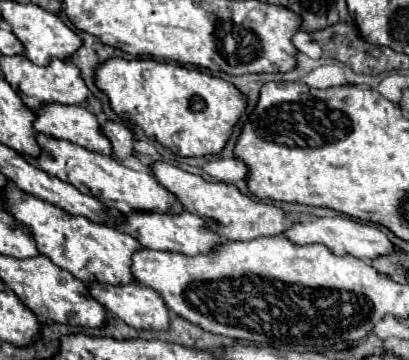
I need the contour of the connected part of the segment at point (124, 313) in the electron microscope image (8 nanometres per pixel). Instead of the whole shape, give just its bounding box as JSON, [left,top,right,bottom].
[88,284,170,330]

